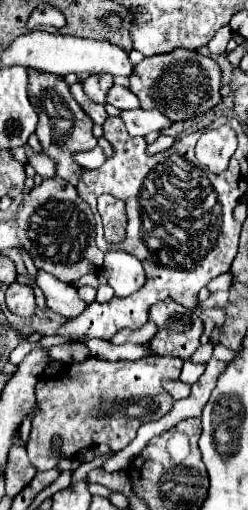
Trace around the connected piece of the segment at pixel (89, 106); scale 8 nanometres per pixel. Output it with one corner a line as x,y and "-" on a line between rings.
81,82
75,84
75,100
79,102
79,106
85,110
85,114
93,120
93,124
103,124
105,118
107,118
107,112
105,112
105,106
103,104
97,104
93,100
89,100
81,88

